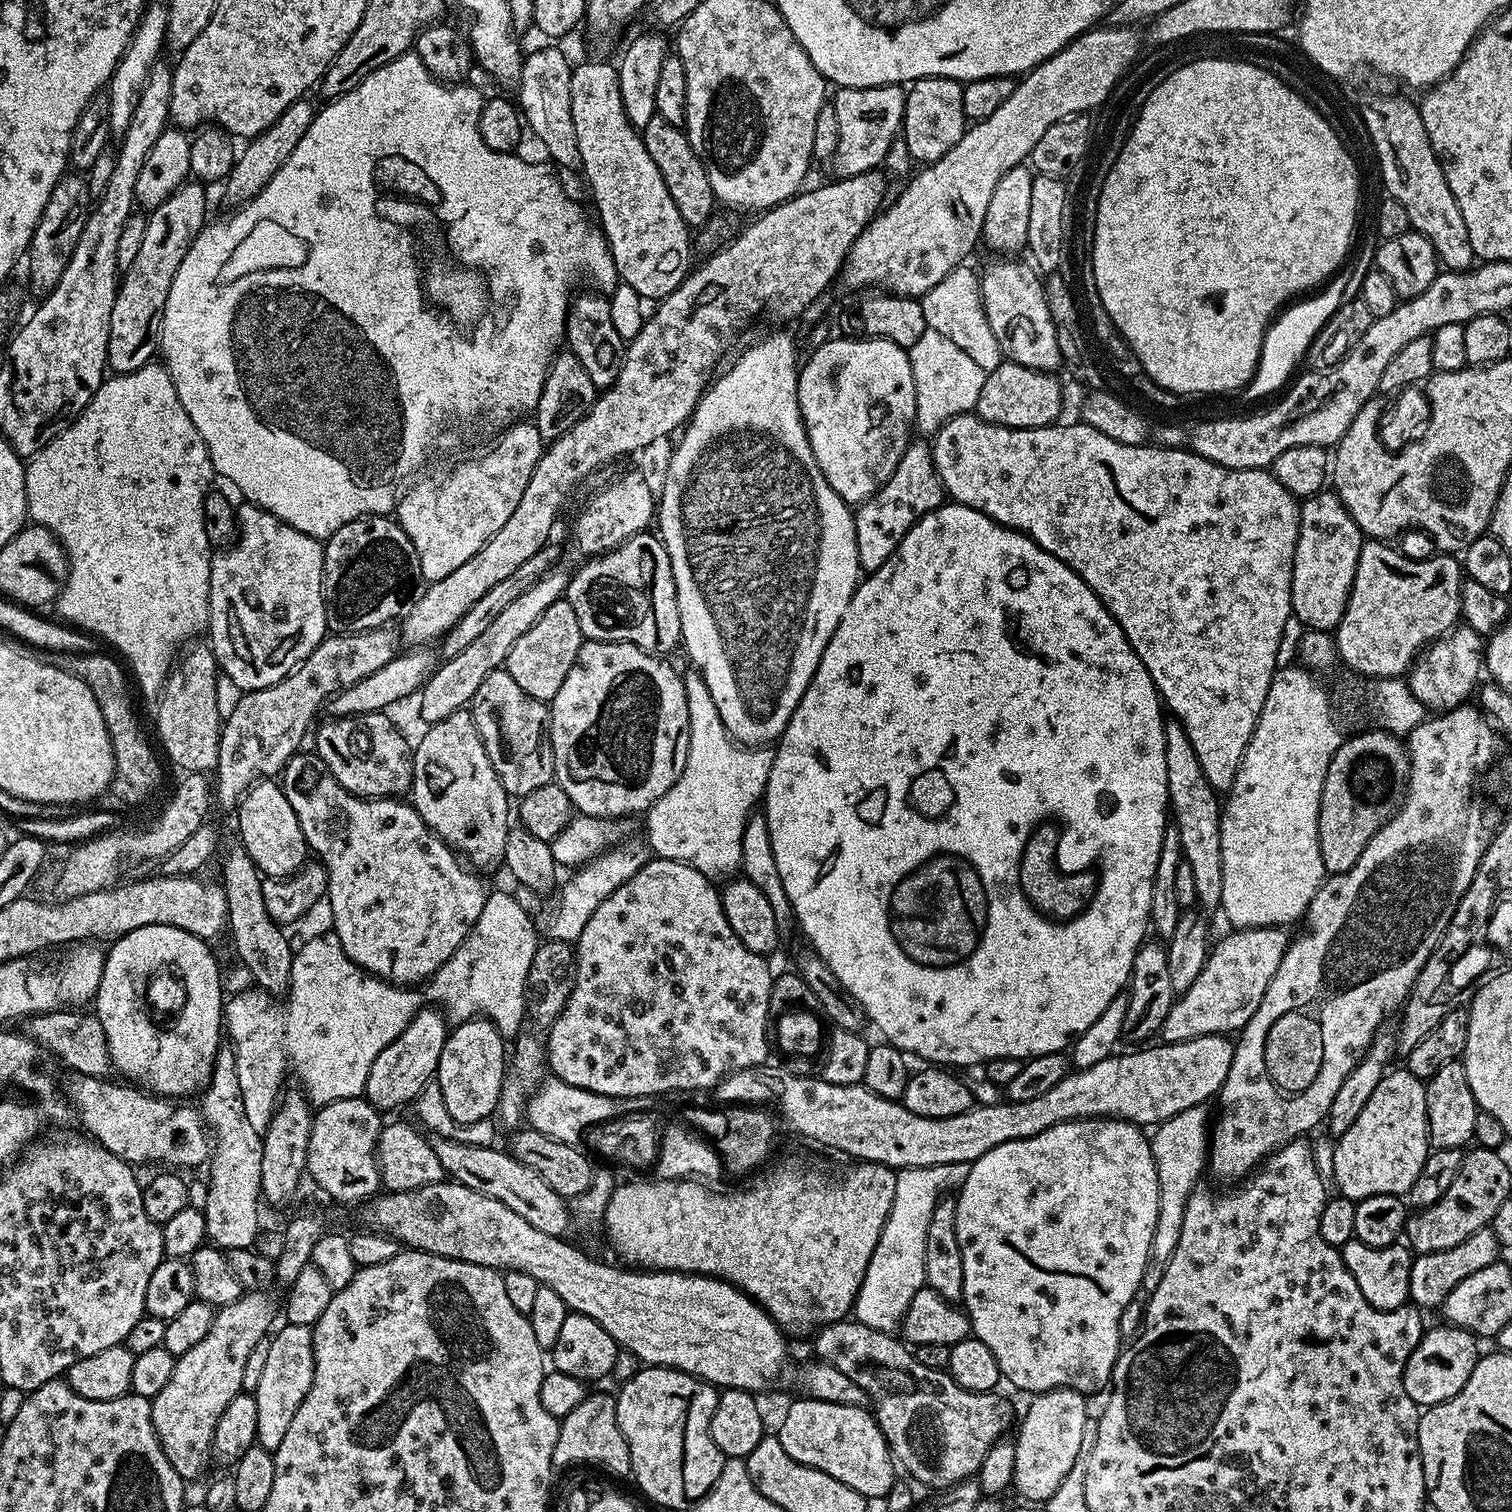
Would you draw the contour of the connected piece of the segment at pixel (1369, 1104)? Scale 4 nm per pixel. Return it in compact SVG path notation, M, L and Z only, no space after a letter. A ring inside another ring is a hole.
M1407 1070L1389 1071L1374 1086L1374 1094L1362 1106L1362 1114L1354 1118L1354 1126L1346 1130L1336 1141L1334 1150L1334 1174L1332 1180L1337 1184L1339 1195L1351 1200L1365 1200L1371 1196L1390 1194L1403 1197L1414 1186L1418 1174L1422 1170L1422 1162L1426 1162L1430 1151L1428 1142L1428 1115L1426 1114L1425 1081L1420 1080Z

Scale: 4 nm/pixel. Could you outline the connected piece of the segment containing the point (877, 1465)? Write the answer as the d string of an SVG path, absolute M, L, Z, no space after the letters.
M803 1399L794 1401L780 1420L778 1435L782 1450L786 1450L794 1462L802 1462L802 1466L810 1466L814 1470L822 1470L822 1474L830 1474L830 1478L838 1478L842 1486L858 1490L858 1494L865 1498L887 1497L898 1479L898 1465L892 1458L892 1451L888 1449L875 1415L868 1408Z

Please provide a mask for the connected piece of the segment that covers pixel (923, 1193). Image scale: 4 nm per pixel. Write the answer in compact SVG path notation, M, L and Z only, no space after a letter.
M967 1164L901 1168L896 1172L894 1202L856 1295L854 1316L860 1323L879 1332L892 1332L901 1327L910 1302L914 1302L914 1294L925 1287L926 1229L930 1227L934 1206L945 1194L951 1193L948 1192L951 1188L952 1191L959 1189L967 1173Z

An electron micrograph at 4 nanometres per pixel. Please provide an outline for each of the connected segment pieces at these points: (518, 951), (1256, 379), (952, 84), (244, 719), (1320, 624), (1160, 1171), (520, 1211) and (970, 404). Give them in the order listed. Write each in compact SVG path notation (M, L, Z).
M489 891L482 906L482 914L478 914L478 922L472 927L468 937L423 985L422 991L428 999L424 1000L419 987L390 984L359 968L344 953L335 932L325 930L321 936L310 937L301 948L295 949L288 995L283 1002L268 992L249 986L242 992L229 995L224 1006L226 1036L236 1055L238 1081L251 1126L261 1133L267 1131L286 1084L284 1075L287 1074L288 1067L296 1071L297 1078L301 1080L297 1081L313 1105L323 1106L342 1098L364 1096L366 1078L370 1074L370 1066L374 1066L374 1058L378 1058L378 1054L382 1054L382 1050L386 1050L386 1046L390 1046L390 1042L394 1042L394 1038L398 1038L398 1034L402 1034L402 1030L410 1026L413 1018L425 1007L426 1001L429 1005L439 1006L453 1025L483 1018L491 1020L505 1038L521 1035L523 1028L520 1027L526 1021L530 962L534 962L537 943L538 931L534 916L518 906L511 891Z
M1340 274L1333 275L1319 289L1320 294L1299 299L1291 303L1268 327L1268 332L1264 336L1263 349L1260 352L1259 366L1252 380L1245 385L1242 396L1248 400L1258 400L1276 390L1281 391L1286 385L1286 380L1293 372L1296 364L1305 359L1310 342L1316 337L1318 330L1321 329L1330 318L1334 310L1343 303L1348 284Z
M927 76L911 81L904 97L902 135L913 161L927 166L940 160L942 154L946 154L954 146L958 146L966 131L966 117L962 110L963 93L964 84L959 80Z
M392 626L372 628L369 632L350 632L347 634L328 634L313 652L296 667L286 678L282 678L274 686L259 688L253 692L244 692L241 700L232 708L232 713L225 715L220 729L220 745L218 746L218 762L214 769L214 796L220 799L220 808L229 814L239 809L245 794L253 784L261 780L276 778L283 773L291 756L301 751L300 743L304 735L313 727L312 719L327 705L336 693L344 688L354 686L358 678L366 678L374 674L374 670L382 670L386 662L390 662L401 651L402 640L397 629Z
M1335 491L1318 492L1300 504L1300 529L1292 571L1292 615L1305 624L1305 629L1331 633L1338 627L1358 570L1358 554L1362 554L1365 543L1364 533L1350 518Z
M1203 1103L1198 1106L1192 1106L1187 1110L1182 1110L1181 1113L1176 1114L1172 1118L1164 1121L1159 1125L1151 1135L1150 1143L1152 1145L1152 1157L1155 1160L1156 1173L1158 1174L1159 1184L1159 1214L1158 1222L1155 1224L1154 1238L1151 1239L1150 1254L1148 1255L1148 1262L1146 1270L1143 1271L1143 1278L1141 1282L1141 1291L1145 1295L1152 1295L1154 1290L1158 1288L1162 1275L1165 1274L1166 1266L1170 1258L1173 1256L1174 1250L1177 1249L1178 1239L1181 1237L1182 1221L1185 1217L1185 1206L1189 1200L1189 1195L1199 1183L1199 1176L1208 1162L1208 1129L1206 1124L1208 1122L1208 1106Z
M432 1136L430 1143L434 1154L438 1154L438 1162L442 1162L445 1173L455 1183L466 1186L470 1190L478 1190L478 1194L486 1194L486 1198L498 1198L498 1202L502 1202L502 1206L510 1206L510 1210L514 1210L514 1214L520 1215L521 1218L526 1218L526 1222L530 1222L530 1226L535 1226L536 1229L542 1230L542 1234L550 1234L561 1238L569 1235L567 1233L568 1210L570 1214L569 1201L565 1197L559 1196L546 1182L546 1178L542 1178L542 1174L538 1174L536 1170L530 1170L530 1166L518 1162L518 1158L514 1158L511 1151L504 1149L503 1152L500 1146L454 1142L441 1136Z
M927 328L918 342L908 349L908 356L914 376L917 404L914 424L918 432L934 434L950 417L975 409L987 373L962 348Z

